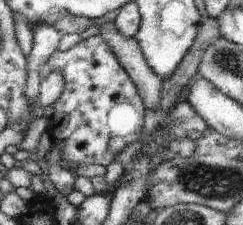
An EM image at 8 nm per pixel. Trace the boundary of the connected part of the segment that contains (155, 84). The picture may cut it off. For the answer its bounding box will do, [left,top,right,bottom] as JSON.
[98,21,163,111]

